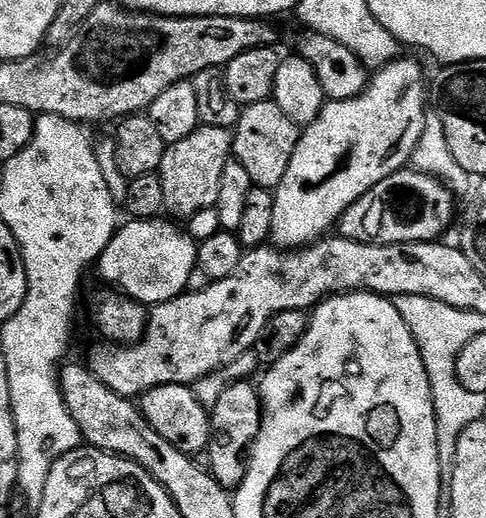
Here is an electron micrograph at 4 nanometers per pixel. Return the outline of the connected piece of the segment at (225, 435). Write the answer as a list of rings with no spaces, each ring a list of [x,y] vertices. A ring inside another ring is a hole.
[[[248,379],[229,383],[218,398],[218,403],[210,406],[210,416],[212,438],[206,450],[206,468],[222,488],[235,491],[246,479],[250,454],[264,422],[264,406],[260,404],[259,388]]]

